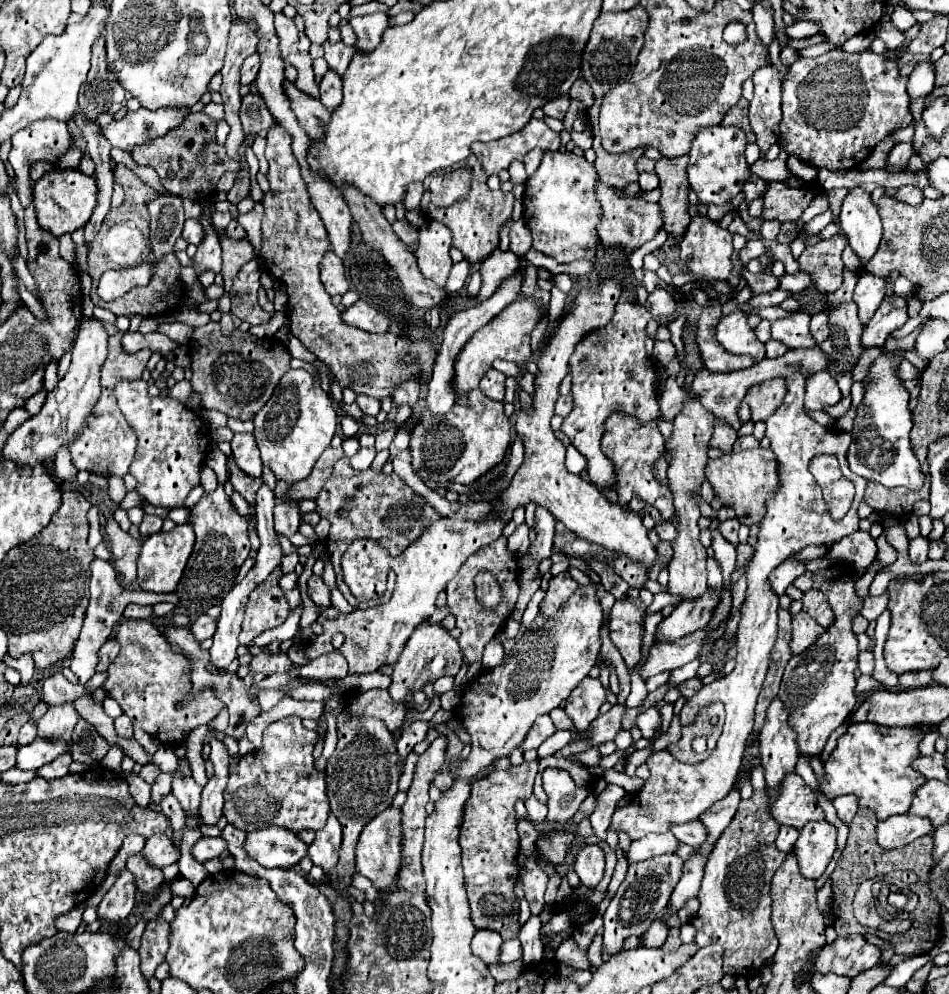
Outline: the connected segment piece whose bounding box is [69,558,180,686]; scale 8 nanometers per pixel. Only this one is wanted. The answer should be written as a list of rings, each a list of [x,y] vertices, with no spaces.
[[[97,558],[91,564],[91,600],[89,600],[89,608],[87,608],[87,618],[83,622],[83,630],[81,630],[79,640],[75,642],[73,658],[71,658],[71,664],[69,664],[69,668],[79,676],[79,684],[87,686],[87,682],[95,674],[95,668],[97,668],[97,652],[109,640],[111,630],[121,620],[121,614],[123,614],[123,610],[125,610],[127,604],[137,603],[153,606],[162,602],[172,603],[176,606],[180,604],[179,597],[175,592],[160,594],[147,591],[131,592],[131,590],[127,590],[125,586],[121,586],[117,582],[117,576],[115,576],[115,570],[113,570],[111,562],[105,562],[105,560],[99,560]]]

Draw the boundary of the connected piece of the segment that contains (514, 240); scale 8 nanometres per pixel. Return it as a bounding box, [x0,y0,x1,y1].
[509,220,531,256]

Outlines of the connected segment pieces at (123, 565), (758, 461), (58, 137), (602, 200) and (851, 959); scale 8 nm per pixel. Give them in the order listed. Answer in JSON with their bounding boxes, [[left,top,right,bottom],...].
[[105,516,145,584],[705,448,777,526],[9,120,73,208],[597,182,661,254],[813,934,881,978]]

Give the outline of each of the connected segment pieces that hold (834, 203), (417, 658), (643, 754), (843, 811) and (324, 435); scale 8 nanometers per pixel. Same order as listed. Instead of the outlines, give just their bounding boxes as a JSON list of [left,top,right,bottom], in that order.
[[828,188,848,221],[389,622,463,702],[625,746,651,776],[833,794,859,824],[253,370,337,486]]

